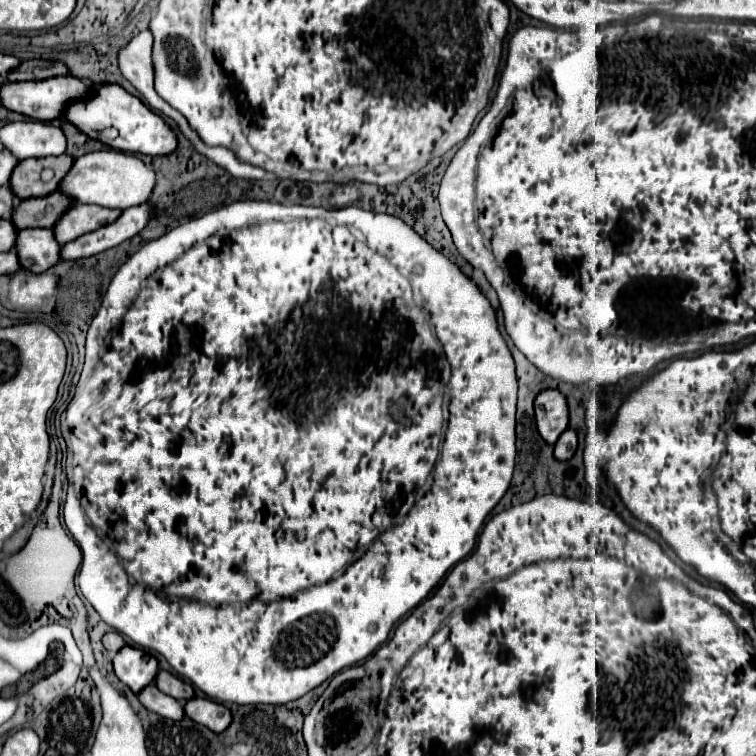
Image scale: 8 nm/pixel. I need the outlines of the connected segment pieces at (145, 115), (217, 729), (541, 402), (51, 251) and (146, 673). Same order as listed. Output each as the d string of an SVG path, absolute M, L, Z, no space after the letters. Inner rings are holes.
M104 85L92 97L70 103L64 117L72 121L78 129L82 129L88 137L106 143L108 147L116 151L144 153L144 155L168 155L172 153L172 149L176 149L176 141L178 141L172 127L160 115L150 111L138 97L124 91L120 85ZM108 127L118 129L116 139L106 139L102 135L102 131Z
M202 697L190 699L184 705L184 711L192 721L212 729L214 733L222 733L232 723L230 709L212 699L202 699Z
M556 389L542 391L534 401L534 411L540 437L546 443L554 445L562 431L566 431L568 427L568 405L564 395Z
M22 229L22 231L18 231L16 251L20 257L20 265L32 273L42 273L42 271L54 267L60 261L60 249L62 249L62 245L56 241L52 229Z
M124 647L114 657L116 677L136 695L156 679L158 661L152 653L138 647Z

